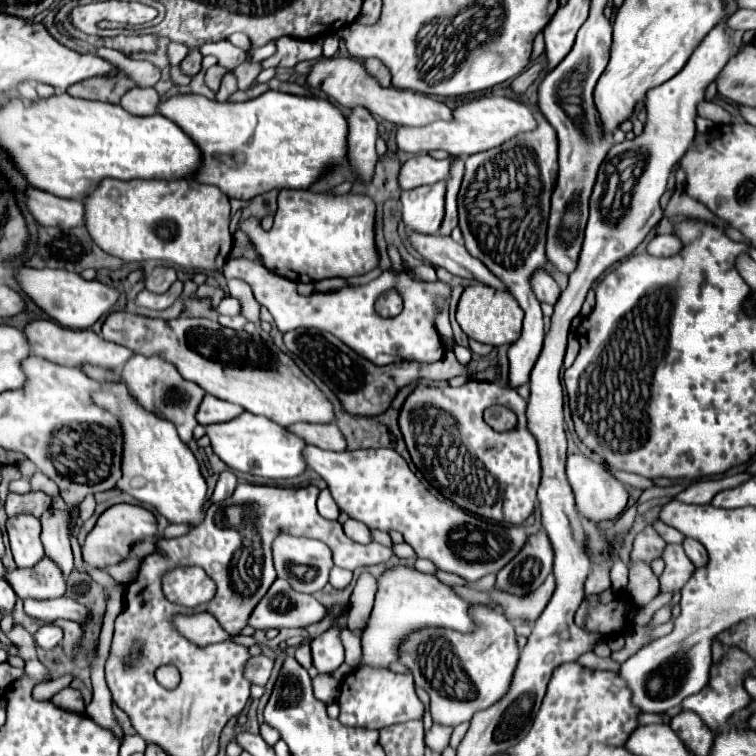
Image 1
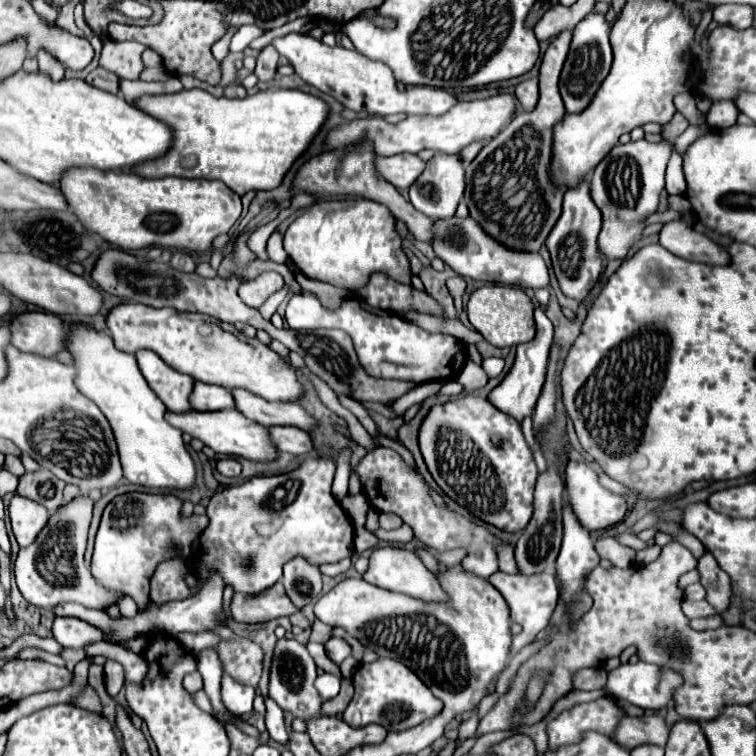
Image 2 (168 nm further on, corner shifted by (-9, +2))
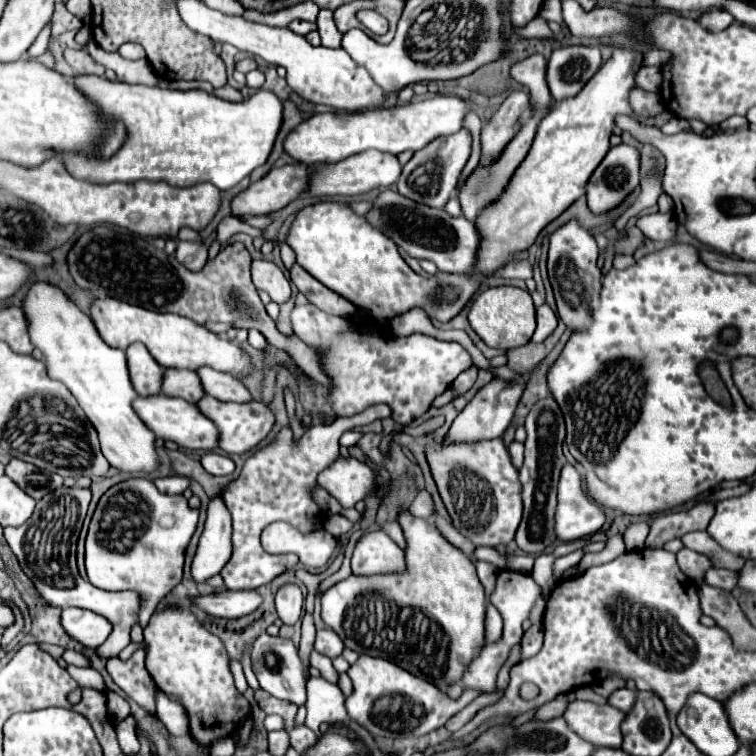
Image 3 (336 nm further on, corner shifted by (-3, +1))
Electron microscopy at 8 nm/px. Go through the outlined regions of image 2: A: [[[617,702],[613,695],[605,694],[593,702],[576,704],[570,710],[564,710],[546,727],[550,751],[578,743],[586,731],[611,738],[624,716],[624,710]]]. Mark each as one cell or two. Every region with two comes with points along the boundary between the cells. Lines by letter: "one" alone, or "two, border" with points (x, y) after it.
A: one

